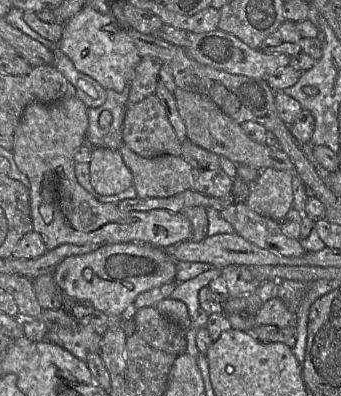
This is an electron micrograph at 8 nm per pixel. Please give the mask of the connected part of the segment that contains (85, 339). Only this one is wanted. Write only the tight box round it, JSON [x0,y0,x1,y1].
[45,320,102,363]

